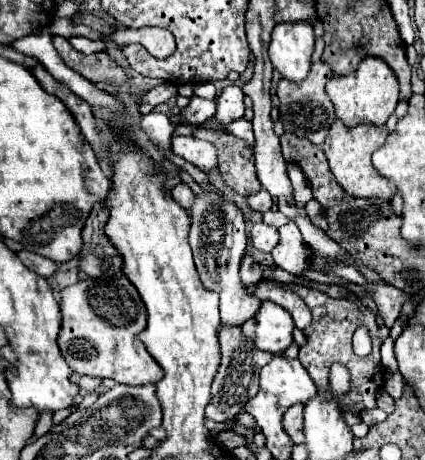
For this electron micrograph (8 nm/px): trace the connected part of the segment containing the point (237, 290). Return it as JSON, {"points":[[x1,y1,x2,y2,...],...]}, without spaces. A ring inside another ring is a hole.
{"points":[[207,188,205,196,195,196,195,202,191,206,191,234,189,244,193,248,193,258,197,272,201,276,201,282,207,290,215,290,221,296,221,324,243,324,247,322,261,306,261,300,253,294,247,294,247,286,239,278,239,266,241,258,245,256,247,248,247,228,245,228,245,216,241,208,217,194,217,190]]}

